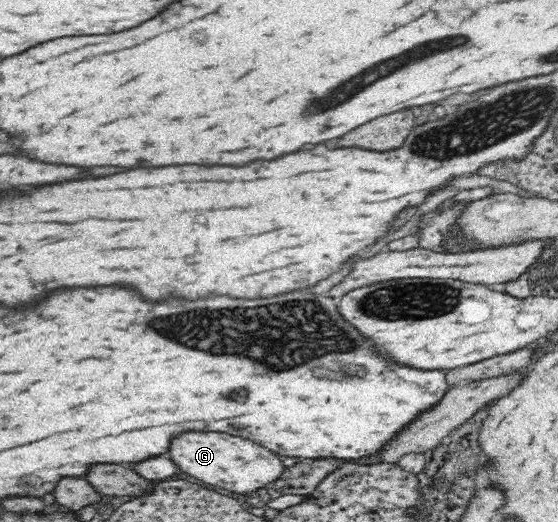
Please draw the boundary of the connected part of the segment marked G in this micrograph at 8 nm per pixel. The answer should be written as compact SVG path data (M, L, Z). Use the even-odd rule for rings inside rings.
M183 431L169 441L169 459L180 472L192 475L210 486L223 487L245 494L253 489L272 483L284 470L281 456L243 437L213 431Z

